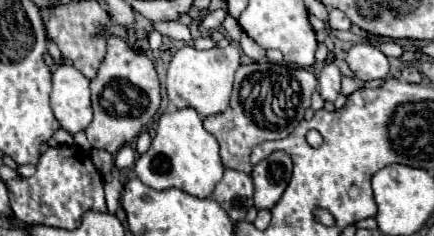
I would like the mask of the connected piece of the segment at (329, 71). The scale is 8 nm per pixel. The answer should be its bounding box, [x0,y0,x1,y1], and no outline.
[319,64,341,100]

